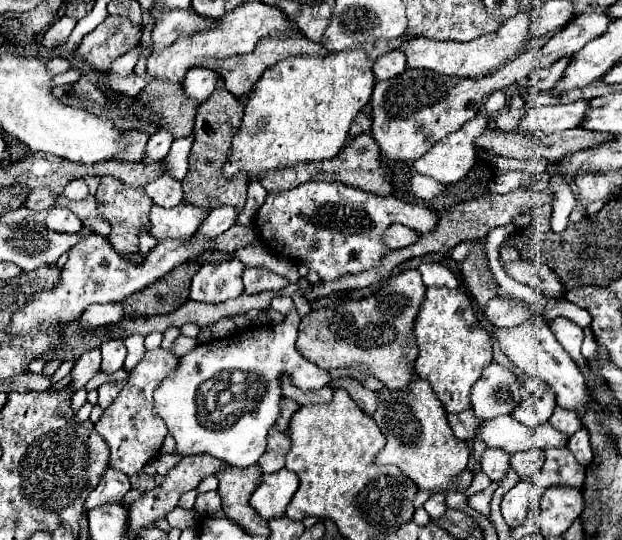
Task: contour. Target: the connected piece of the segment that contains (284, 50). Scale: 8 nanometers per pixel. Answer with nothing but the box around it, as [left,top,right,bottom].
[206,34,330,98]

